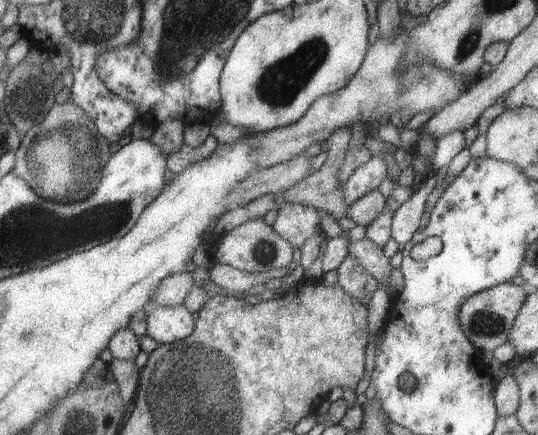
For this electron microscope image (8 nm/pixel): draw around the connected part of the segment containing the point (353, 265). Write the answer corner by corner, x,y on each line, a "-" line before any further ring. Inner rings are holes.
349,253
346,260
340,265
337,276
337,284
364,304
370,304
374,292
381,287
378,279
370,274
352,253

